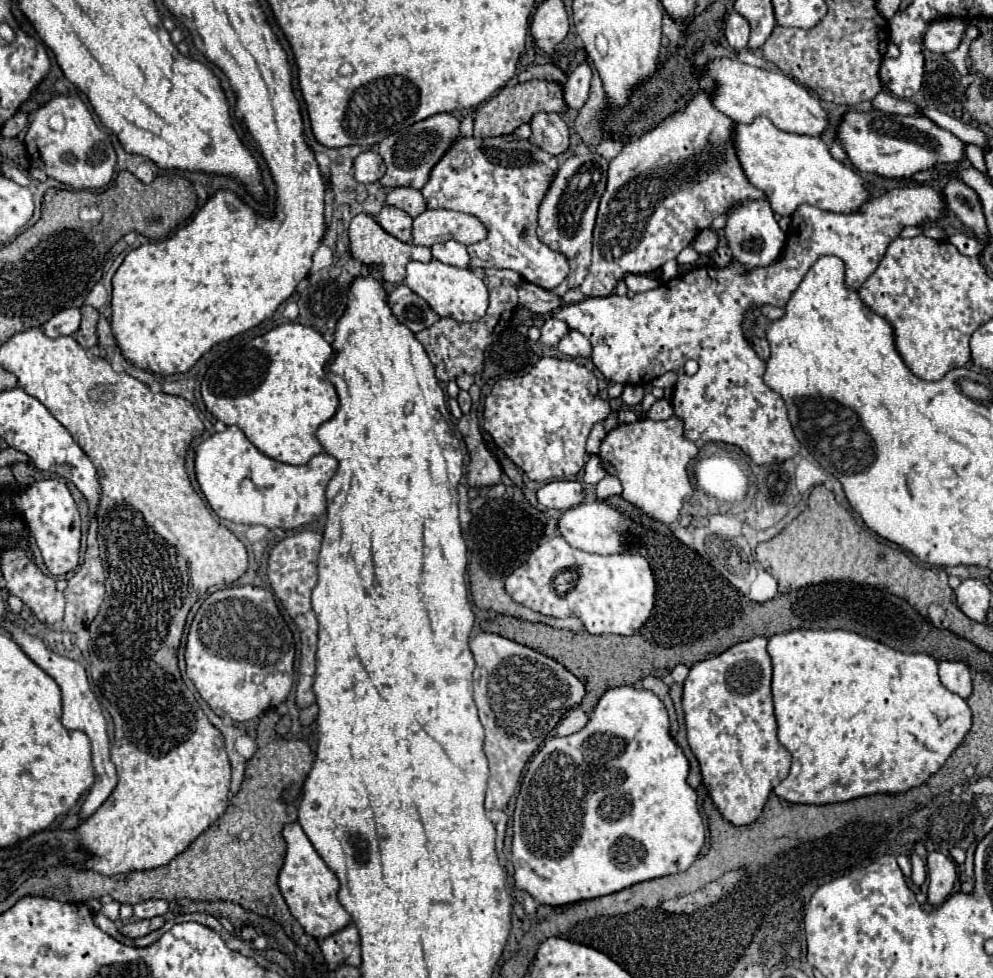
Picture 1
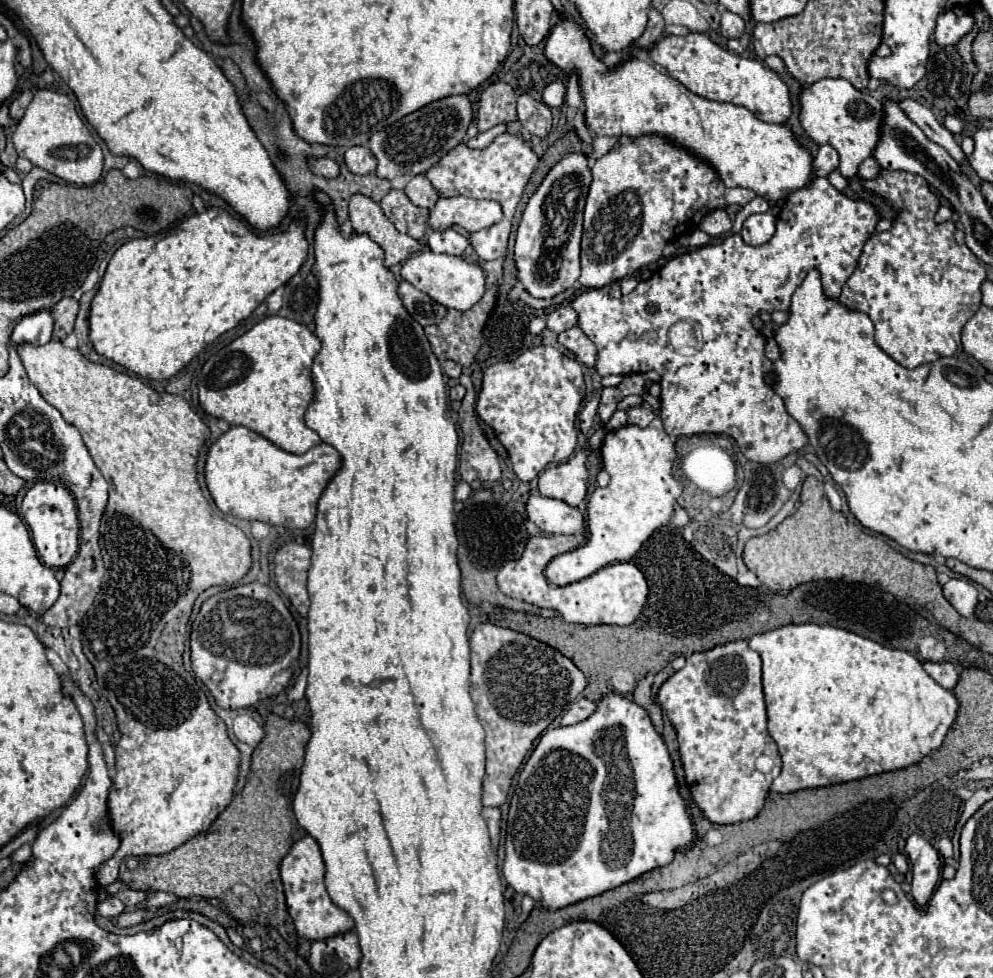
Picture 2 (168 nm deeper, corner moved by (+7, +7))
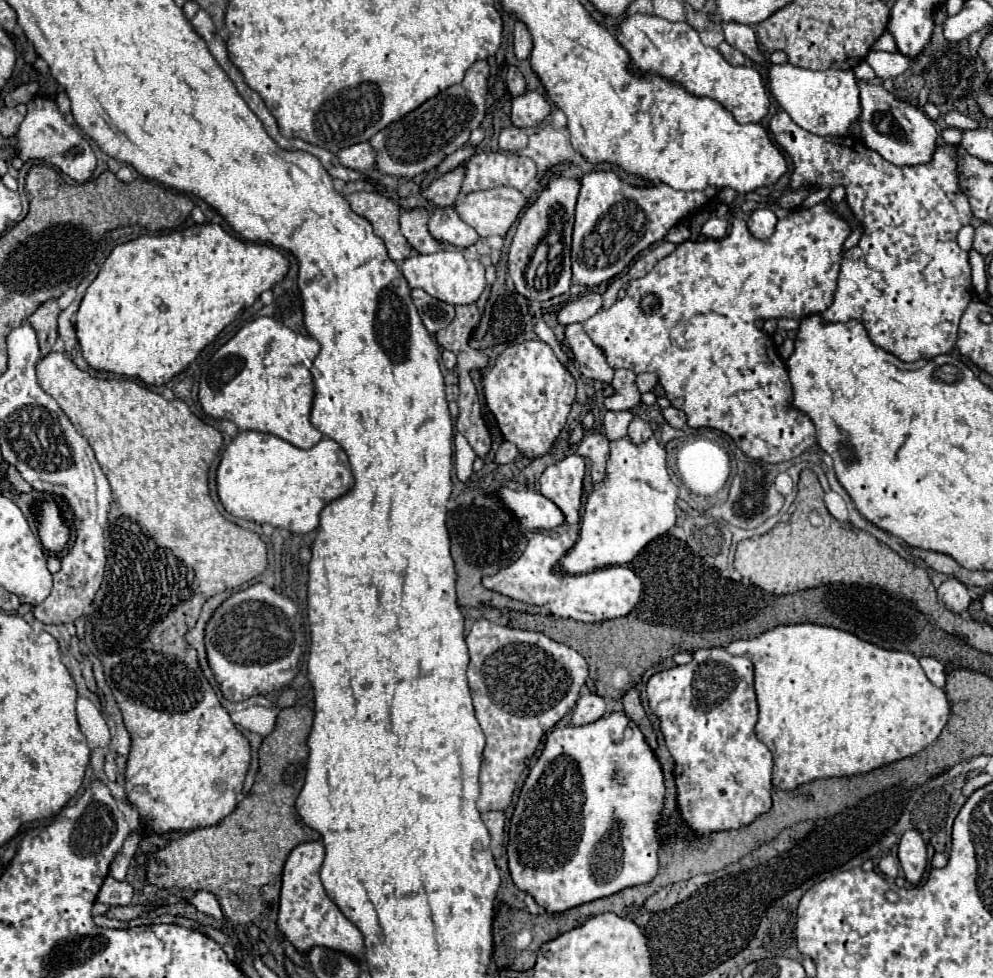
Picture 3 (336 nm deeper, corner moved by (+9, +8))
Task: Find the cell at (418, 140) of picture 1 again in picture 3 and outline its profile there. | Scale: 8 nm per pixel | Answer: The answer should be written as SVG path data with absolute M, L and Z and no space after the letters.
M478 60L470 66L464 80L440 92L438 96L424 102L420 108L412 110L398 122L386 126L370 138L372 148L376 150L376 166L382 174L398 178L416 178L418 174L436 168L448 154L456 152L468 142L468 136L478 128L486 114L486 92L488 92L488 74L490 64Z

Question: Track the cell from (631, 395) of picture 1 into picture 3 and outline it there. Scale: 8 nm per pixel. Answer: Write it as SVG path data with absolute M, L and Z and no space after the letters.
M672 406L670 408L664 408L662 414L664 414L666 422L670 426L674 426L674 428L682 428L686 424L686 414L682 410L678 410L678 408L672 408Z

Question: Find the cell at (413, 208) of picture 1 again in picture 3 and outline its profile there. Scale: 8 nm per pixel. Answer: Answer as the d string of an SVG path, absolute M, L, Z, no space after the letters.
M460 164L458 168L450 170L448 174L436 178L424 192L426 200L430 200L434 206L452 206L458 192L460 192L460 186L462 186L462 180L464 180L464 174L466 174L466 166Z

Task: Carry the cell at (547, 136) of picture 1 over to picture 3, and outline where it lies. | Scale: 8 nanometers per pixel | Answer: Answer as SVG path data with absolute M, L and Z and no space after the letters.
M508 66L506 68L506 84L508 84L508 90L512 92L512 96L520 96L526 92L526 82L524 82L524 76L520 74L520 70L516 66Z

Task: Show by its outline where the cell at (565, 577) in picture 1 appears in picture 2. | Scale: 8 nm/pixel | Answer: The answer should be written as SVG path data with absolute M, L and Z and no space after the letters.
M654 417L648 427L628 423L616 431L608 431L600 453L610 483L598 487L588 501L588 543L558 555L544 571L546 579L560 587L576 583L612 561L632 559L642 543L670 521L674 503L682 493L682 483L672 477L676 447L664 431L660 417Z

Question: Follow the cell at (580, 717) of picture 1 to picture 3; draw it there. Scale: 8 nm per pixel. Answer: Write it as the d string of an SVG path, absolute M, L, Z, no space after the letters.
M582 694L576 708L570 714L570 722L574 726L584 726L590 722L596 722L598 718L602 718L608 712L606 700L598 694Z

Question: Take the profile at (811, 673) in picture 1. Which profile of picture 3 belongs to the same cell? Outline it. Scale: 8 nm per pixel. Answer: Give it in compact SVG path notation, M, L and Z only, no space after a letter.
M794 624L794 626L778 626L766 634L760 634L758 638L752 640L736 640L732 644L726 646L726 652L730 652L732 656L746 656L752 660L754 664L754 690L756 690L756 700L758 700L758 722L756 722L756 738L762 740L770 752L772 752L772 760L774 760L774 770L772 770L772 778L774 784L782 790L794 790L800 784L818 780L818 778L832 778L832 776L852 776L852 774L864 774L870 772L874 768L880 768L884 764L902 760L906 756L912 756L916 752L922 752L926 746L934 744L934 740L938 738L938 734L942 732L942 728L948 722L948 714L950 714L950 706L946 700L946 694L942 688L936 688L924 674L920 662L916 656L908 654L908 652L896 652L896 650L884 650L878 648L870 642L864 642L860 638L856 638L850 632L838 630L838 628L830 628L830 626L818 626L818 624Z

